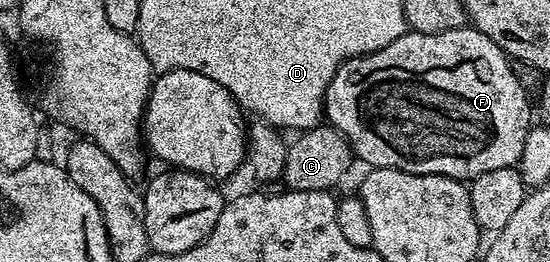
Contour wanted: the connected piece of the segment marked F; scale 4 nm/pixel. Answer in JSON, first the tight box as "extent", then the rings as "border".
{"extent":[324,27,531,181],"border":[[[472,27],[424,35],[409,31],[370,55],[360,55],[337,70],[325,94],[324,118],[349,142],[354,156],[370,168],[399,169],[412,175],[446,175],[472,181],[491,169],[517,167],[531,130],[530,96],[515,81],[508,55]]]}

